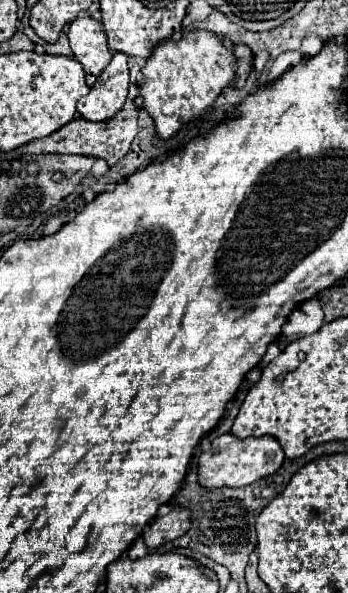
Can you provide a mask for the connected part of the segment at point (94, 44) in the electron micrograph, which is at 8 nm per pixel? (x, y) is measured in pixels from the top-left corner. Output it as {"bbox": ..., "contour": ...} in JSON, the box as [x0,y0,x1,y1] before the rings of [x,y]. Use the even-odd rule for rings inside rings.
{"bbox":[67,16,111,86],"contour":[[[81,16],[71,22],[67,36],[75,58],[83,64],[87,86],[93,86],[95,78],[111,60],[103,22],[91,16]]]}

